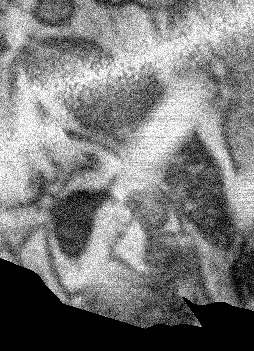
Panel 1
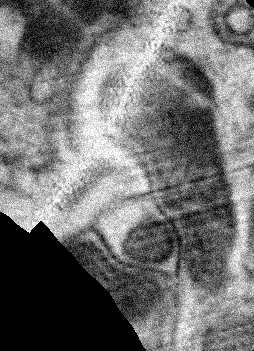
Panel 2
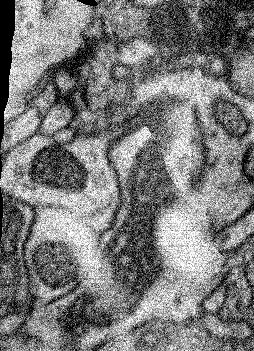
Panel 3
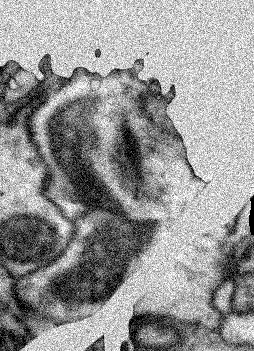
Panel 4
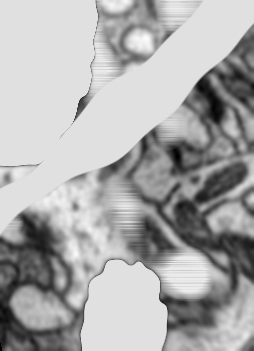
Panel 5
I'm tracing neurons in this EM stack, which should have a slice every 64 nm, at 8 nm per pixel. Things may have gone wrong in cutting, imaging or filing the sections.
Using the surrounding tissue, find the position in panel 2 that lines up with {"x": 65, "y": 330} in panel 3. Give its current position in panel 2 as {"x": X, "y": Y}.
{"x": 208, "y": 274}

